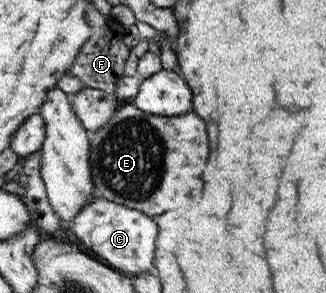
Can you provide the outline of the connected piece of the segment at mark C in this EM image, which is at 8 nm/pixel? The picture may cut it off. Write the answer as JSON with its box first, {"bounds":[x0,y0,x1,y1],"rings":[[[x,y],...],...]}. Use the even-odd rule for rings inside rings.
{"bounds":[71,193,156,276],"rings":[[[94,193],[74,215],[71,229],[80,240],[80,245],[85,245],[96,257],[100,257],[108,268],[127,276],[154,273],[156,223],[148,215],[112,203]]]}

